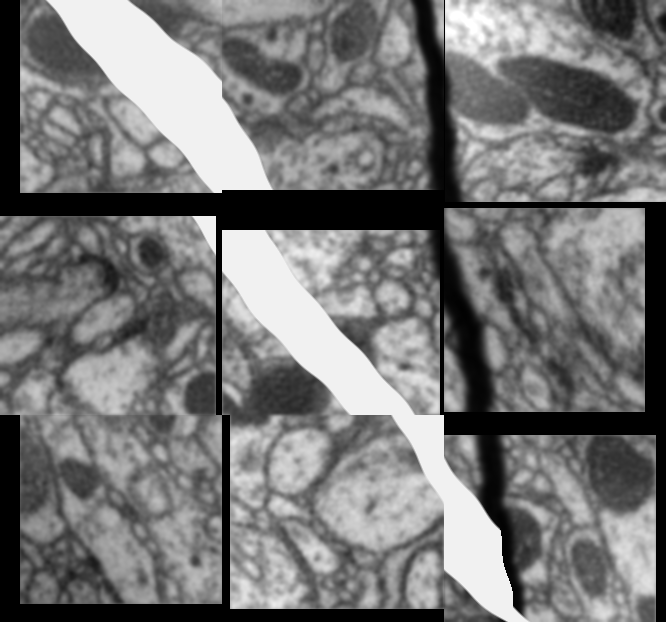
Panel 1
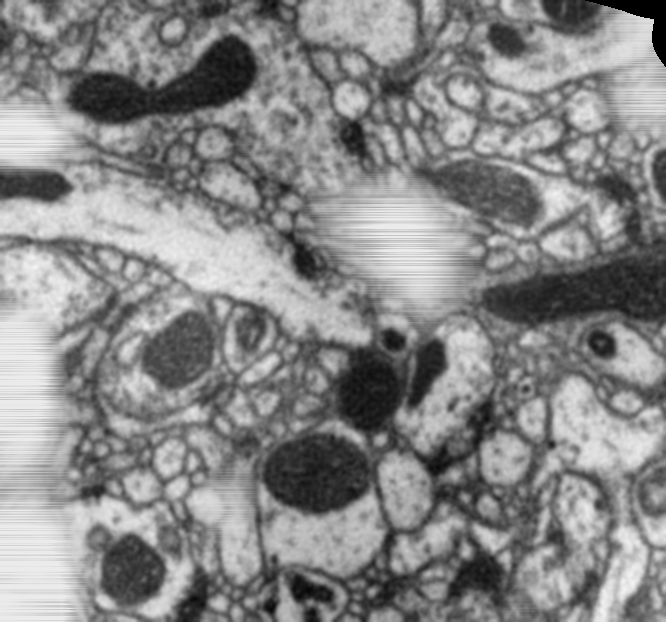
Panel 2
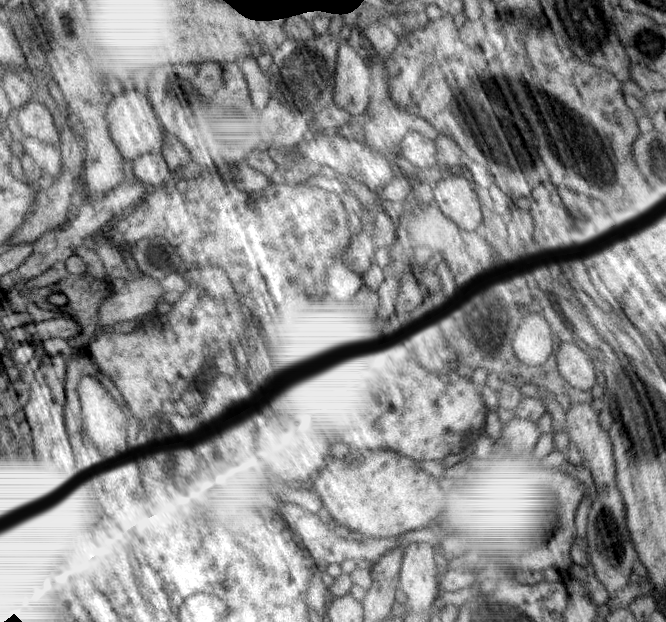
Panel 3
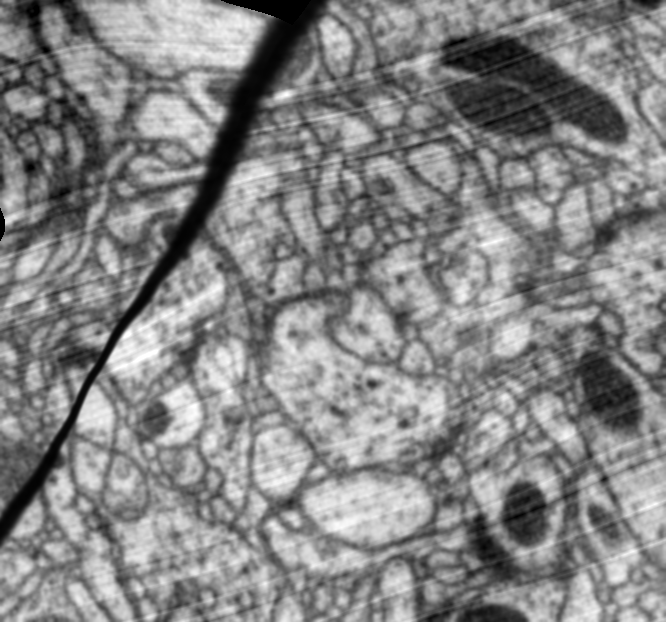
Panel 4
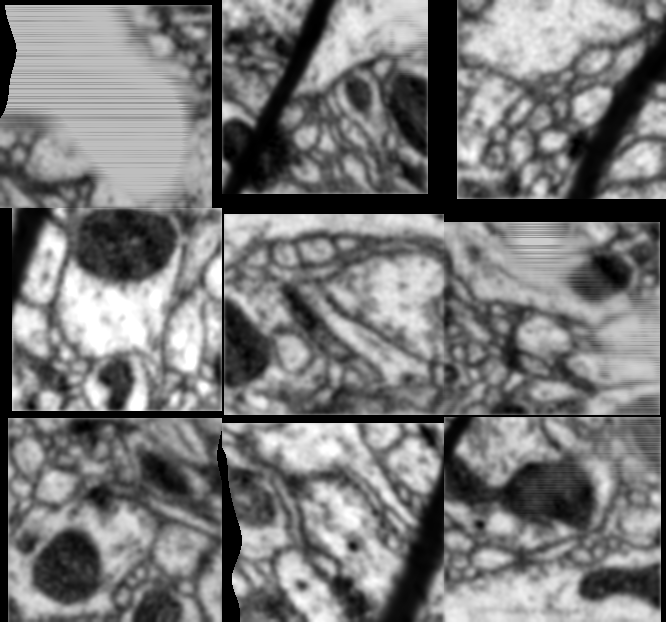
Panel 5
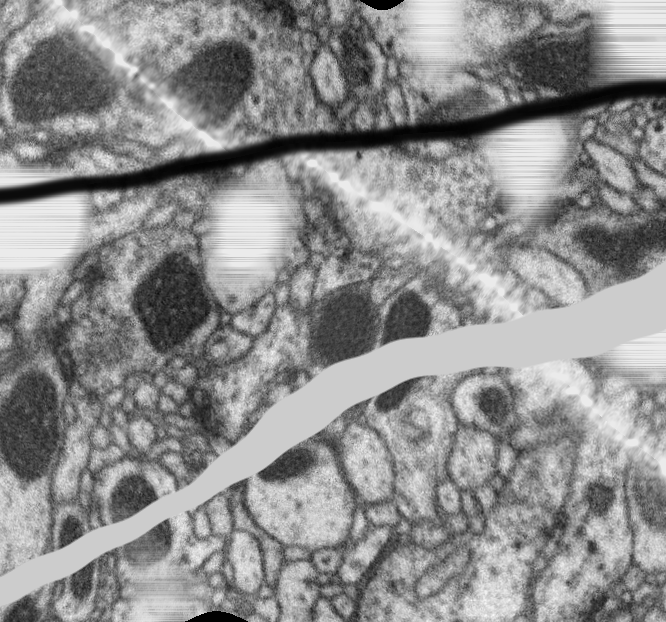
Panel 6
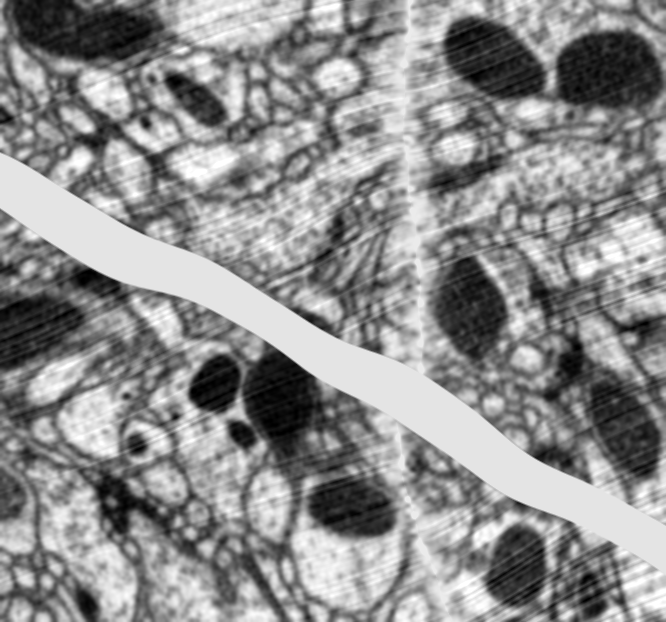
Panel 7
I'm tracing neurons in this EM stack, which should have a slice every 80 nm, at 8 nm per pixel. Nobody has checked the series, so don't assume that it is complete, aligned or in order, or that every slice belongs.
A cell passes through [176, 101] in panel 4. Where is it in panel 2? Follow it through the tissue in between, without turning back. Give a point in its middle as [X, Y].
[587, 110]

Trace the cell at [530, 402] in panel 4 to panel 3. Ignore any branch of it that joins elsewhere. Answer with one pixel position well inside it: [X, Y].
[584, 427]

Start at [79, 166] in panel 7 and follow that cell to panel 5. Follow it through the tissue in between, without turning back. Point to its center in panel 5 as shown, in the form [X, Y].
[543, 390]

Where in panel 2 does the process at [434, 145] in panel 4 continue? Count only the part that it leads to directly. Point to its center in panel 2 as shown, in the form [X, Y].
[222, 181]

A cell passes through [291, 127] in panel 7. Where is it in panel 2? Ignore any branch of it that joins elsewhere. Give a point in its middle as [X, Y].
[515, 200]

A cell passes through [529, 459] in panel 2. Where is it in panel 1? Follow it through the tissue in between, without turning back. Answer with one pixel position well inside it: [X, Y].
[189, 459]

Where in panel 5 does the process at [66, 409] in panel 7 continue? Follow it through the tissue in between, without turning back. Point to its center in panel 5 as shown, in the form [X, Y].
[326, 436]

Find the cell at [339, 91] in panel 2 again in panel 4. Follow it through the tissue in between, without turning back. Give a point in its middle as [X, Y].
[338, 48]

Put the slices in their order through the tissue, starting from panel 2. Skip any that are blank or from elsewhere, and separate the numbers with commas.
2, 5, 7, 6, 1, 3, 4

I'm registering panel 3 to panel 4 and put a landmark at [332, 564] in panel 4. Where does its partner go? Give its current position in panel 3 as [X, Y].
[355, 547]

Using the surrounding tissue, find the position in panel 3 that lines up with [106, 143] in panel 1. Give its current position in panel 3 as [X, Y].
[86, 158]

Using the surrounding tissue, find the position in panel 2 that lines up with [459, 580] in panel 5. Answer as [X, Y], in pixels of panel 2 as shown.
[185, 193]

